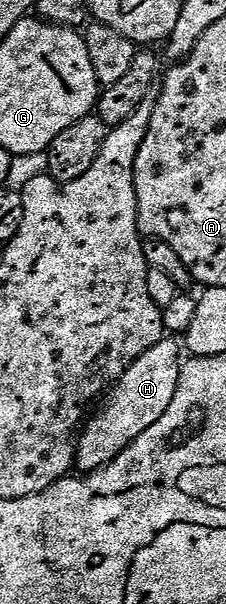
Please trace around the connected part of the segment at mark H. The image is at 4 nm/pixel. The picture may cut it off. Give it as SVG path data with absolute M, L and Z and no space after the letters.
M163 339L116 380L100 407L88 417L80 433L75 461L78 473L88 474L105 468L124 448L130 448L139 434L163 418L167 406L171 406L171 398L175 398L175 390L179 390L182 356L182 345L176 339Z

